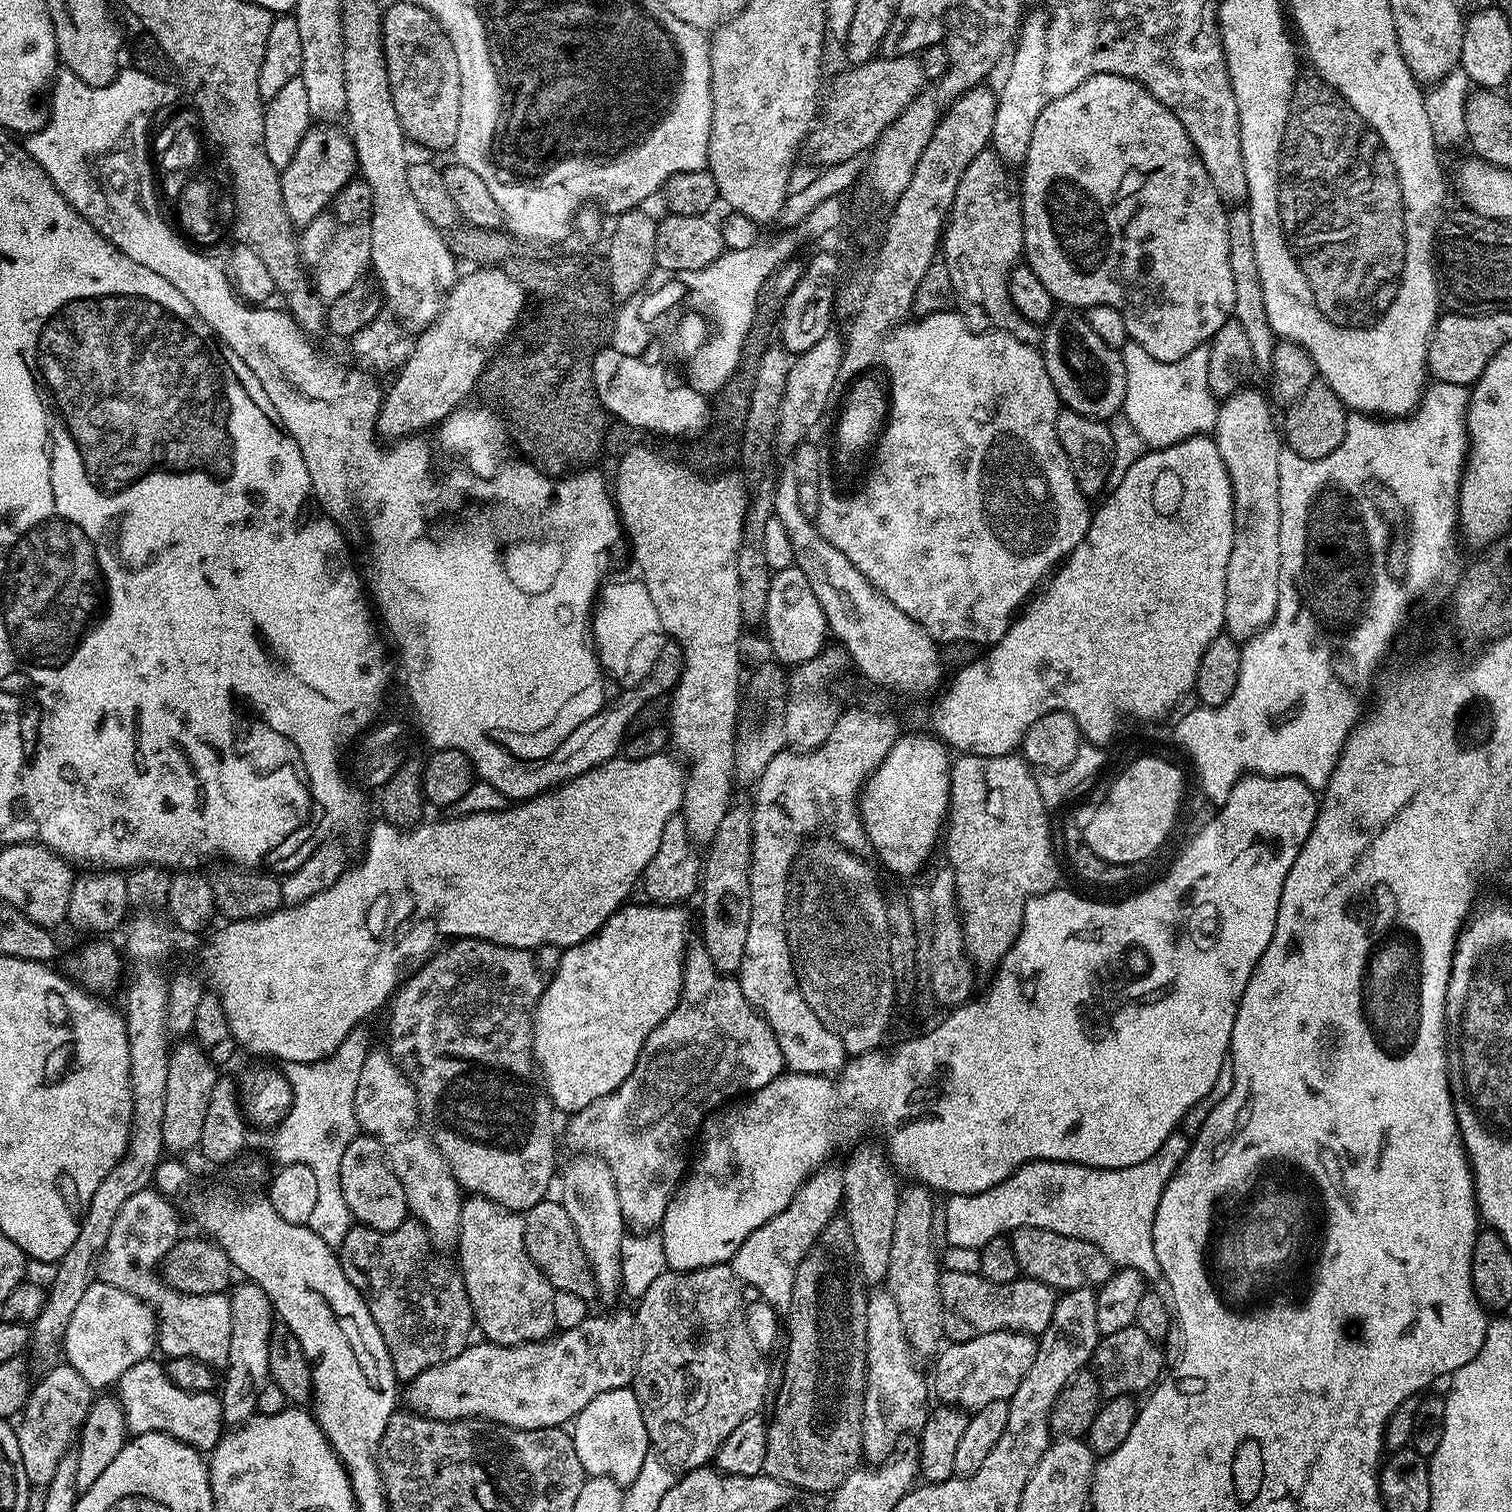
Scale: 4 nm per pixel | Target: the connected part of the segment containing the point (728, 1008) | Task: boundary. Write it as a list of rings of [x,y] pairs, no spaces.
[[[696,942],[684,954],[684,981],[682,982],[682,994],[678,1006],[648,1035],[630,1078],[626,1078],[626,1082],[622,1082],[622,1086],[618,1086],[618,1090],[590,1102],[590,1106],[586,1106],[569,1119],[572,1121],[568,1124],[568,1140],[576,1147],[576,1150],[583,1150],[585,1153],[600,1156],[610,1166],[618,1190],[618,1206],[622,1206],[625,1221],[633,1229],[652,1230],[664,1221],[666,1206],[676,1195],[676,1189],[680,1187],[686,1173],[689,1171],[688,1139],[695,1132],[697,1135],[698,1129],[717,1108],[729,1103],[733,1098],[740,1098],[745,1094],[762,1090],[762,1086],[774,1082],[774,1078],[778,1078],[785,1071],[785,1068],[782,1050],[778,1046],[778,1038],[774,1038],[774,1030],[770,1030],[770,1026],[766,1023],[764,1017],[753,1008],[752,1003],[746,998],[746,994],[742,994],[739,979],[718,971],[710,958],[710,954],[704,949],[703,943]]]

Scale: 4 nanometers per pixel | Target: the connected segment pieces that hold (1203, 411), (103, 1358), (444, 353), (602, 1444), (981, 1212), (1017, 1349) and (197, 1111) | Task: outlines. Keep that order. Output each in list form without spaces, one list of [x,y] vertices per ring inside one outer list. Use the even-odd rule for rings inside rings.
[[[1129,342],[1124,345],[1122,355],[1126,366],[1126,398],[1122,415],[1149,449],[1165,448],[1215,429],[1218,400],[1206,382],[1207,347],[1190,350],[1190,354],[1178,358],[1178,362],[1158,362],[1152,360],[1142,346]]]
[[[93,1282],[82,1294],[62,1341],[63,1359],[94,1390],[108,1390],[138,1362],[149,1359],[157,1347],[156,1313],[118,1286]]]
[[[480,266],[477,269],[477,272],[468,272],[465,276],[463,273],[457,279],[438,318],[415,337],[410,358],[395,373],[396,381],[383,393],[376,426],[385,441],[395,442],[423,433],[423,428],[428,428],[431,424],[439,425],[455,408],[461,407],[467,401],[464,399],[481,383],[484,369],[490,363],[490,356],[484,351],[502,343],[515,330],[516,323],[524,312],[524,285],[506,274],[503,267]]]
[[[631,1387],[598,1394],[590,1406],[576,1415],[570,1435],[574,1450],[578,1450],[578,1462],[582,1462],[588,1476],[605,1476],[622,1486],[630,1485],[638,1478],[642,1462],[650,1455],[646,1422],[642,1422],[642,1410]]]
[[[1177,1130],[1170,1134],[1170,1138],[1166,1138],[1166,1142],[1162,1142],[1162,1146],[1158,1146],[1158,1150],[1154,1154],[1150,1154],[1150,1158],[1146,1158],[1146,1162],[1138,1162],[1134,1166],[1126,1166],[1125,1168],[1091,1168],[1090,1166],[1082,1166],[1081,1164],[1071,1164],[1070,1162],[1062,1162],[1061,1160],[1030,1160],[1023,1164],[1010,1178],[1006,1178],[998,1186],[994,1186],[985,1192],[979,1192],[973,1196],[953,1196],[947,1197],[948,1205],[942,1208],[942,1236],[944,1228],[944,1236],[956,1248],[973,1248],[979,1250],[986,1246],[986,1242],[990,1242],[994,1237],[1001,1234],[1011,1234],[1017,1228],[1037,1228],[1038,1230],[1054,1230],[1054,1234],[1066,1234],[1074,1238],[1082,1238],[1086,1242],[1090,1242],[1094,1246],[1098,1246],[1098,1250],[1102,1250],[1102,1254],[1106,1254],[1106,1258],[1110,1258],[1113,1265],[1117,1269],[1133,1268],[1144,1275],[1145,1281],[1157,1282],[1163,1281],[1162,1262],[1158,1260],[1158,1254],[1155,1250],[1154,1234],[1154,1214],[1158,1210],[1158,1202],[1162,1198],[1162,1190],[1166,1190],[1166,1182],[1170,1182],[1170,1178],[1176,1173],[1176,1168],[1182,1162],[1182,1158],[1186,1158],[1190,1140],[1184,1132]]]
[[[995,1332],[949,1343],[934,1360],[935,1395],[937,1392],[945,1405],[965,1410],[990,1406],[990,1402],[999,1400],[1011,1400],[1022,1378],[1026,1378],[1026,1370],[1034,1366],[1037,1343],[1037,1337],[1028,1336],[1025,1332]]]
[[[180,1042],[168,1054],[166,1070],[166,1110],[162,1117],[162,1142],[172,1154],[188,1152],[199,1145],[202,1125],[206,1123],[206,1106],[210,1106],[210,1090],[218,1079],[217,1065],[194,1042]]]

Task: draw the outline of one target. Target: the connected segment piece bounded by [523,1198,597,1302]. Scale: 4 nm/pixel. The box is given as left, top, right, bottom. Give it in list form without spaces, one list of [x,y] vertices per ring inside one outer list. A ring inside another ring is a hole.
[[[546,1198],[535,1204],[529,1212],[523,1213],[524,1241],[526,1250],[542,1270],[542,1274],[557,1292],[578,1294],[586,1302],[597,1299],[594,1274],[590,1270],[590,1262],[586,1262],[586,1254],[582,1250],[582,1242],[578,1242],[578,1230],[574,1230],[574,1222],[570,1222],[570,1214],[566,1214],[564,1205],[559,1199]]]

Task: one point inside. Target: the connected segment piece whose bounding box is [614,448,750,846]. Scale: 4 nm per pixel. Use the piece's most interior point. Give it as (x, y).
(685, 529)

